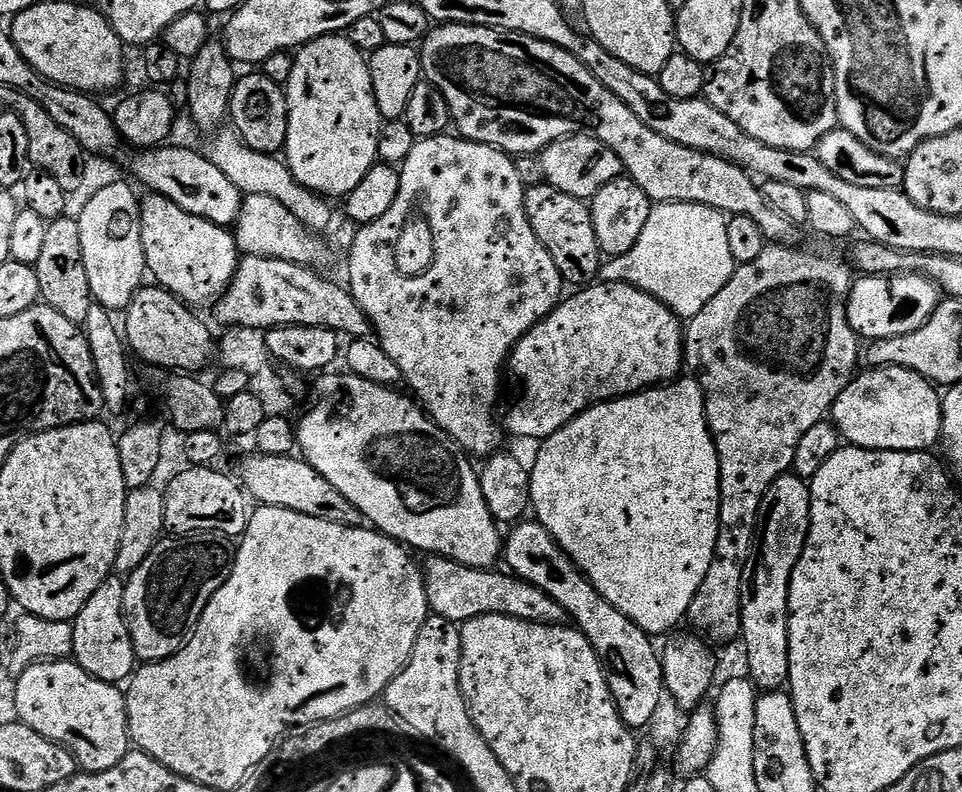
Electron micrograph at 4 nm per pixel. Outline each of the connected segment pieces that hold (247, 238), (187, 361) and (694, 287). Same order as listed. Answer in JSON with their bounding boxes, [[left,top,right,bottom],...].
[[234,194,332,268],[122,286,214,374],[598,204,737,318]]

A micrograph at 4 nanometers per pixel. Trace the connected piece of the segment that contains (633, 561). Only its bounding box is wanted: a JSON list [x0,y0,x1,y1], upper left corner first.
[529,378,720,634]

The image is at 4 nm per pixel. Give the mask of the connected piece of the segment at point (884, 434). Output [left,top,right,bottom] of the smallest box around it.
[830,366,944,452]

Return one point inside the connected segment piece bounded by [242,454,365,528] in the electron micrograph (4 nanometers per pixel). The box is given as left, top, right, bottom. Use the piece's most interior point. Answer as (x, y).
(288, 482)

